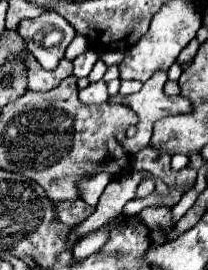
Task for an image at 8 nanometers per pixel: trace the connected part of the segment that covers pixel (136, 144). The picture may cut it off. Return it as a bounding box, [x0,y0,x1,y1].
[108,72,192,154]

